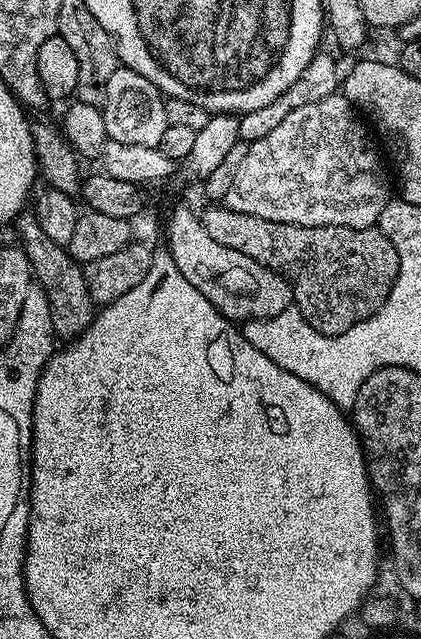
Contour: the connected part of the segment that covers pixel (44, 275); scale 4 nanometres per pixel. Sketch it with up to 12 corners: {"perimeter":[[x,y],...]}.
{"perimeter":[[17,214],[16,240],[47,295],[54,338],[76,341],[95,316],[84,268]]}

